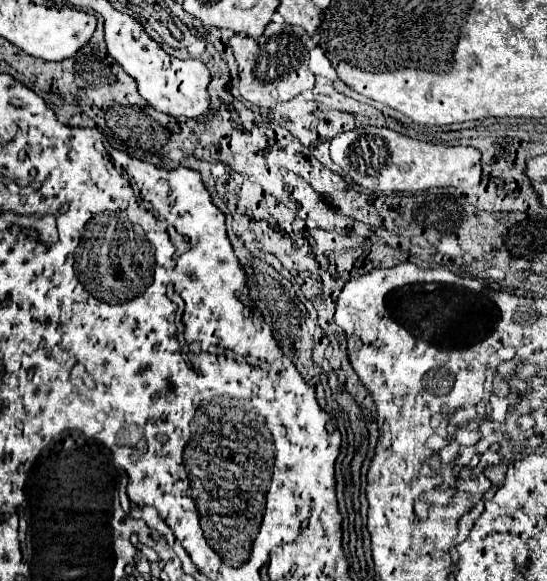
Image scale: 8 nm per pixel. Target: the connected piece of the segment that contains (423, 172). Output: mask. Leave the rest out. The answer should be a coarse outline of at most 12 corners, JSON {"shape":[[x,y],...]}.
{"shape":[[365,125],[331,159],[369,191],[469,189],[473,147],[433,145]]}

